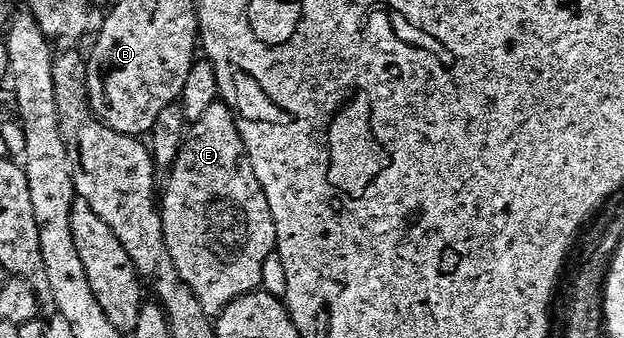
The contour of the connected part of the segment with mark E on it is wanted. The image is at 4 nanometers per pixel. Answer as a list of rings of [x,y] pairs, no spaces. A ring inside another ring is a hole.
[[[215,99],[203,107],[203,115],[192,118],[167,172],[169,178],[165,181],[165,190],[159,193],[165,246],[179,279],[187,283],[189,290],[199,299],[199,307],[203,307],[207,314],[216,315],[234,298],[260,286],[263,259],[274,252],[277,244],[267,195],[263,187],[259,187],[259,179],[255,179],[249,156],[245,154],[237,119],[224,101]]]

